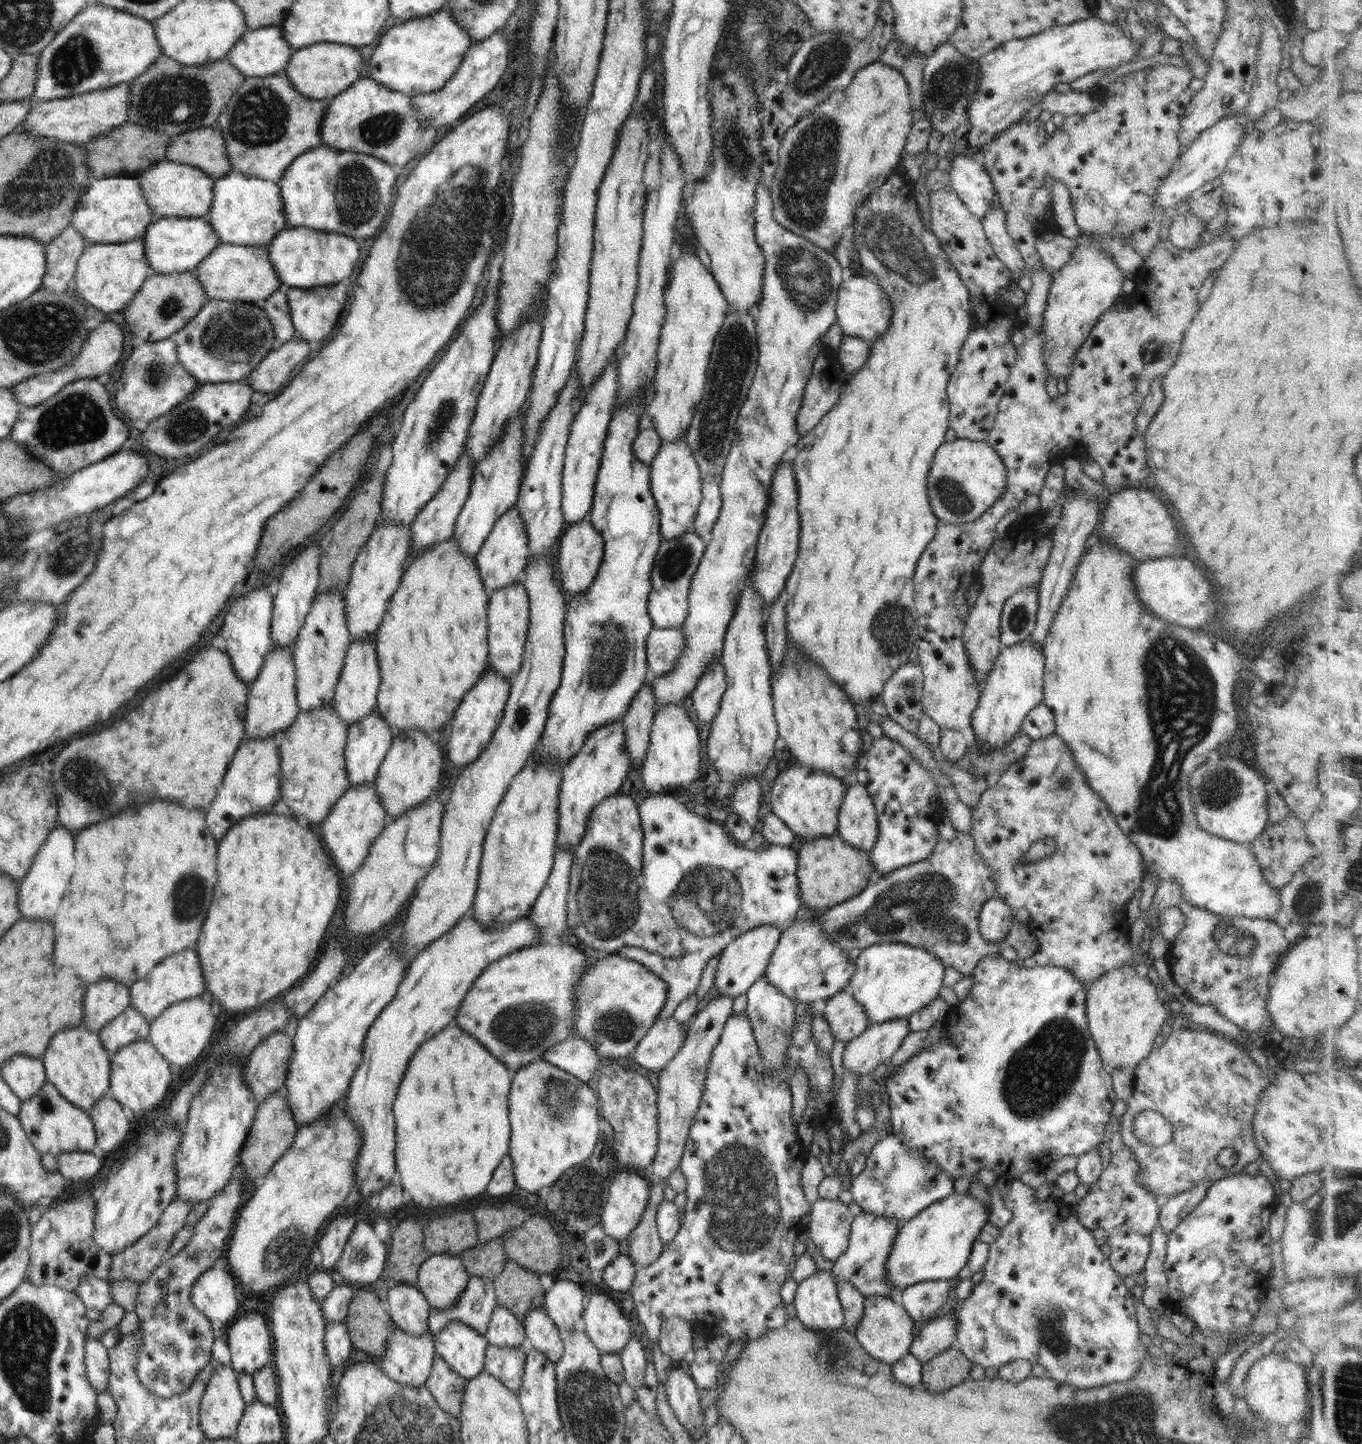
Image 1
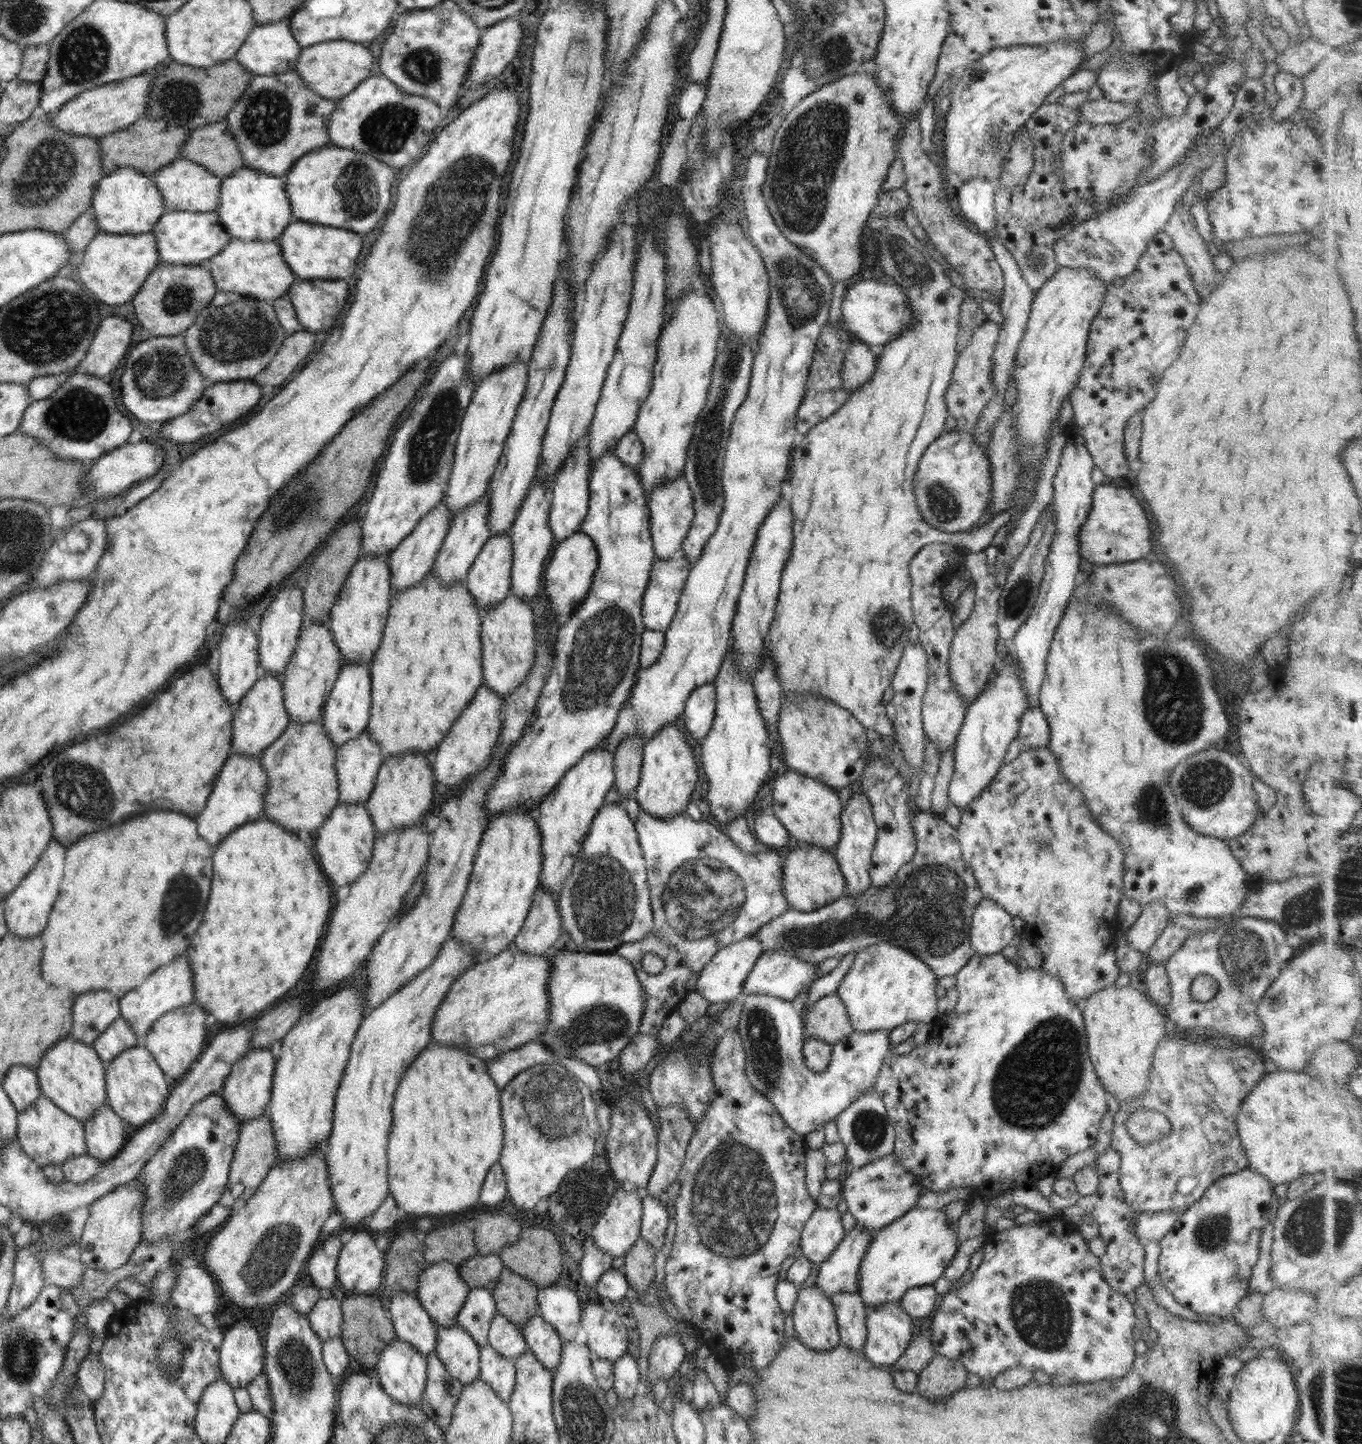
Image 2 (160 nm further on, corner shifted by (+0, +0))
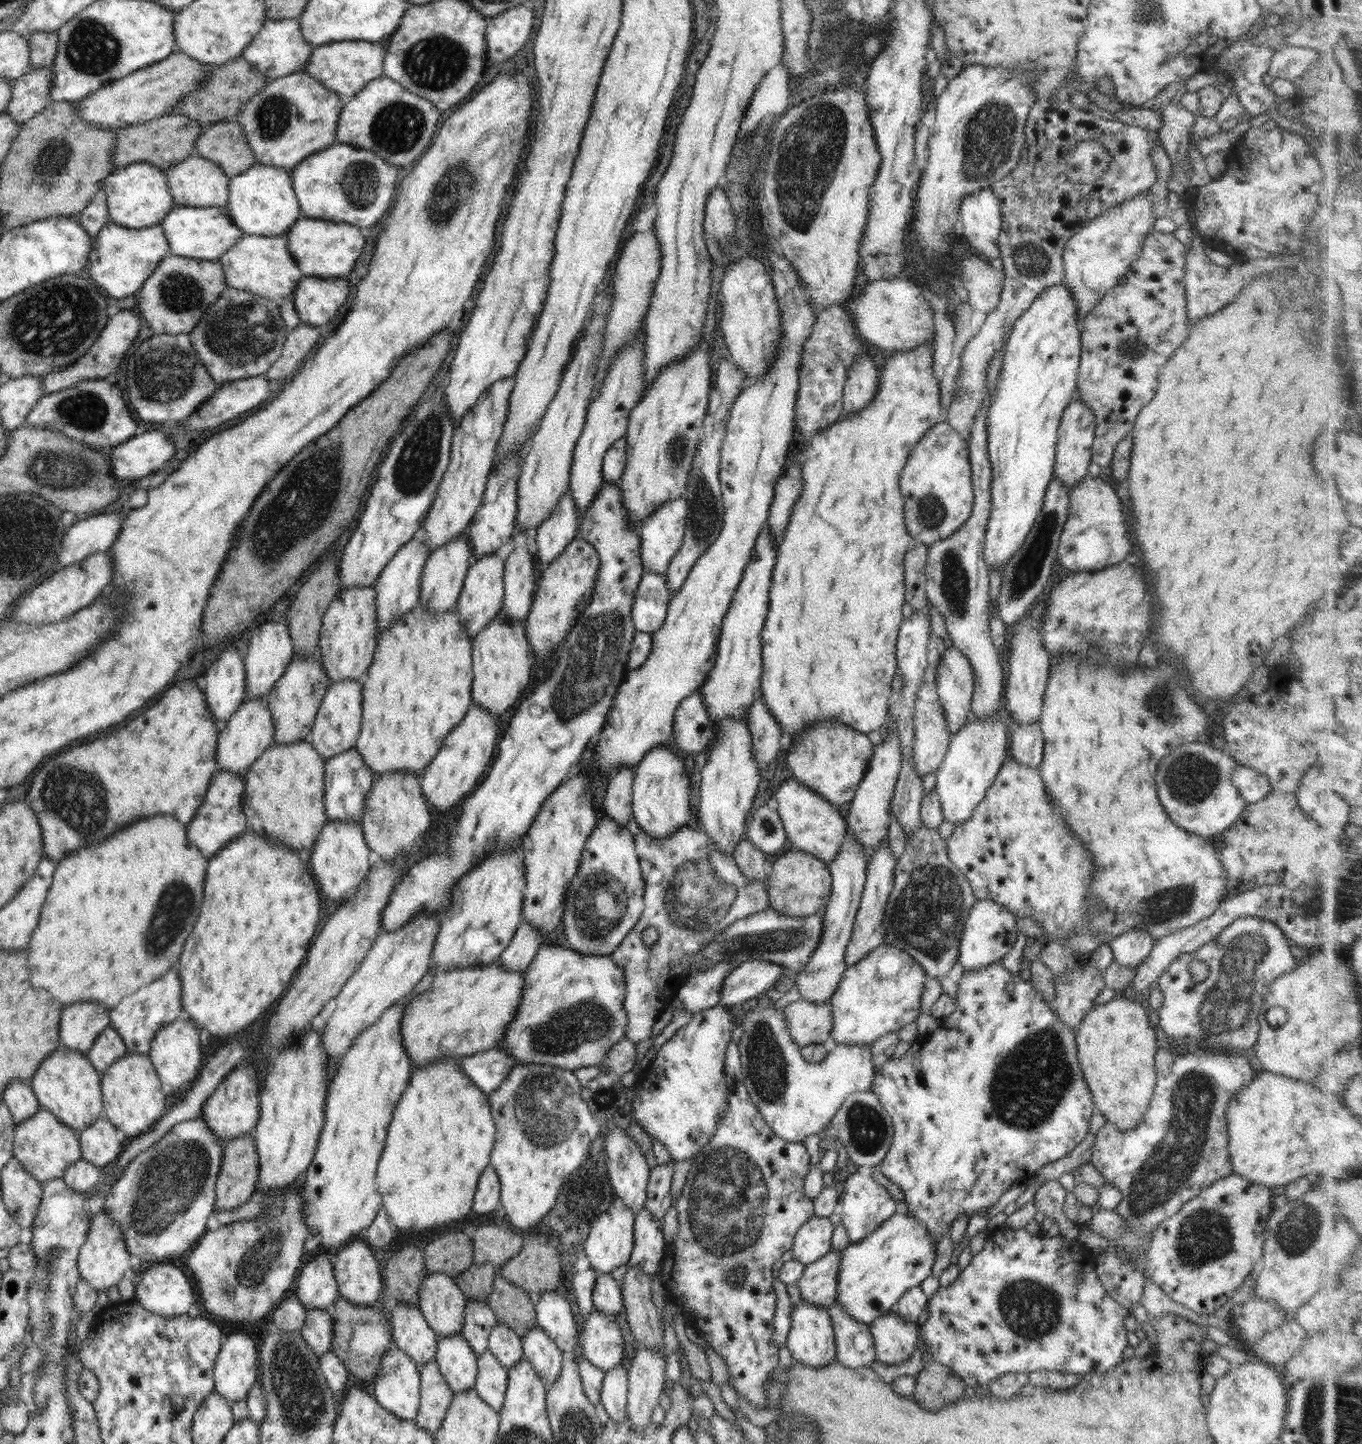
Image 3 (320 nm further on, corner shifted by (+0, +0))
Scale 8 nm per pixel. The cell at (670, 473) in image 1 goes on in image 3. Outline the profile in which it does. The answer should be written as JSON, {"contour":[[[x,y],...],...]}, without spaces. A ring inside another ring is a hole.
{"contour":[[[680,497],[663,502],[648,518],[643,520],[637,533],[640,539],[639,555],[644,571],[658,575],[666,574],[671,558],[678,552],[683,543],[688,513],[688,503]]]}

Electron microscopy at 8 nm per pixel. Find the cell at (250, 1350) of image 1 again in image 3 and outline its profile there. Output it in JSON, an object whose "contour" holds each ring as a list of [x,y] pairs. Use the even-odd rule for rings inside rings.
{"contour":[[[236,1330],[225,1337],[213,1368],[214,1391],[229,1404],[245,1400],[259,1380],[256,1360],[258,1352],[250,1334]]]}

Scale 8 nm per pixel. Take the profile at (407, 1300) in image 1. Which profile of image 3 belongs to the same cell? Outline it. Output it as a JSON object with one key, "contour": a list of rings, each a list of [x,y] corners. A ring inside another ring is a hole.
{"contour":[[[398,1303],[389,1312],[396,1346],[420,1367],[434,1361],[438,1336],[430,1329],[418,1306]]]}

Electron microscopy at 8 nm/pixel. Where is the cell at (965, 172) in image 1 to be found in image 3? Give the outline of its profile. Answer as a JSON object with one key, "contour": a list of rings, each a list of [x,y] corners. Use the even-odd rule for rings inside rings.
{"contour":[[[991,187],[981,188],[967,194],[966,198],[959,204],[958,220],[959,233],[966,238],[966,246],[970,250],[988,261],[1001,258],[997,242],[1003,228],[1003,214]]]}

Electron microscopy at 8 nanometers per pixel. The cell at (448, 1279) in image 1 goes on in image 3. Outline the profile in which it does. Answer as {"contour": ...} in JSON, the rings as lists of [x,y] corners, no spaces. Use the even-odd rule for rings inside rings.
{"contour":[[[433,1273],[420,1284],[416,1306],[437,1336],[448,1337],[461,1333],[467,1300],[452,1277]]]}

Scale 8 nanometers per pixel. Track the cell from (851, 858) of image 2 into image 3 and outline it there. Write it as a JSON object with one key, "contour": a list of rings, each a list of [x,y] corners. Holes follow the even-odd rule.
{"contour":[[[847,832],[844,845],[838,851],[836,858],[831,861],[829,871],[832,877],[831,891],[826,908],[822,911],[822,934],[816,950],[812,953],[808,964],[797,974],[795,981],[800,996],[805,1001],[822,1004],[829,1002],[830,997],[837,989],[842,980],[843,972],[847,967],[845,963],[845,948],[852,936],[853,924],[860,906],[864,885],[866,882],[866,871],[868,866],[868,852],[858,843],[858,839]]]}

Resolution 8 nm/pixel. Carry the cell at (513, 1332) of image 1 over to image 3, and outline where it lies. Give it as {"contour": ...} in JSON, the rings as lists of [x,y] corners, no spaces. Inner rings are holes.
{"contour":[[[501,1323],[496,1324],[490,1332],[487,1349],[500,1361],[502,1366],[514,1366],[523,1358],[521,1342],[523,1338]]]}

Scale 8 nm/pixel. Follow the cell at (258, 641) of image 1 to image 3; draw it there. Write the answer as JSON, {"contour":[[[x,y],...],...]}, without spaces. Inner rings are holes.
{"contour":[[[234,644],[222,648],[198,684],[204,691],[209,712],[223,725],[247,698],[244,659]]]}

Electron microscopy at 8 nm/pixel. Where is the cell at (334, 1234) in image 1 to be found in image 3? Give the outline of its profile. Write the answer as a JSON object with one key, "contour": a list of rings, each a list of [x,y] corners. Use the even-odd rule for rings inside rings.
{"contour":[[[317,1251],[306,1259],[301,1268],[296,1297],[307,1311],[312,1308],[333,1309],[341,1300],[334,1277],[333,1260],[333,1252]]]}

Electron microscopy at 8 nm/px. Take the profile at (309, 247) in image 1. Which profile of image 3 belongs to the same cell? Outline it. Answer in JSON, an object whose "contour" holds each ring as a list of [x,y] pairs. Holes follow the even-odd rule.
{"contour":[[[300,216],[284,234],[290,254],[305,276],[343,277],[352,272],[358,256],[364,250],[364,236],[348,223],[333,223],[322,219]]]}

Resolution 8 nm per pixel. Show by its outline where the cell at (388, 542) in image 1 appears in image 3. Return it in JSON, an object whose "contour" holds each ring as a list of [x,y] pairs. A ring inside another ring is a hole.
{"contour":[[[349,586],[341,589],[326,609],[319,632],[318,657],[332,682],[361,680],[366,674],[379,639],[375,623],[375,590],[373,586]]]}

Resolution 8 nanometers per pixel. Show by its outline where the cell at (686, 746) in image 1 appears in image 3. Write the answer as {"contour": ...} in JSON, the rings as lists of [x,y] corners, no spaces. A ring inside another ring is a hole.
{"contour":[[[660,744],[645,754],[633,770],[632,810],[636,824],[652,839],[666,839],[674,835],[691,819],[689,792],[693,777],[690,758],[677,752],[675,747]]]}

